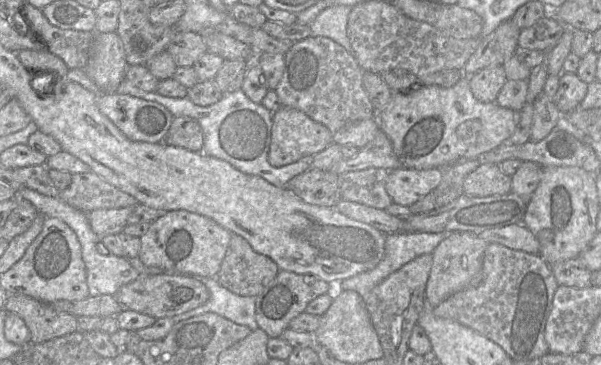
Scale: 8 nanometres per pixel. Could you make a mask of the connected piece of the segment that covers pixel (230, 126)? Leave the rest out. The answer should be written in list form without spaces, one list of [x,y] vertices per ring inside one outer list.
[[[125,78],[119,84],[115,93],[159,103],[169,110],[174,117],[188,116],[195,119],[203,132],[202,152],[204,154],[224,160],[245,174],[259,176],[276,187],[285,188],[292,178],[313,167],[312,157],[302,158],[282,167],[274,167],[269,163],[272,113],[261,104],[250,100],[241,89],[224,94],[218,102],[210,106],[198,106],[187,96],[171,98],[161,96],[156,91],[146,92],[135,87]]]

